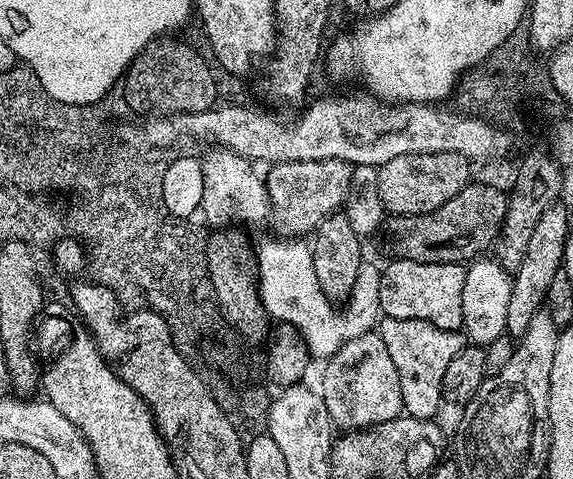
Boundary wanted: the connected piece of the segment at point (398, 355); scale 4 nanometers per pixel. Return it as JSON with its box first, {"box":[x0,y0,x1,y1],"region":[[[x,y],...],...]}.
{"box":[376,318,464,420],"region":[[[389,318],[383,319],[377,325],[376,331],[384,342],[384,346],[388,346],[388,354],[392,358],[392,363],[396,365],[396,374],[400,374],[400,394],[405,415],[416,419],[434,420],[444,404],[442,398],[444,374],[447,372],[452,358],[456,358],[456,354],[460,354],[460,350],[464,346],[463,333],[440,330],[440,326],[432,326],[432,322],[423,320],[392,320]]]}

